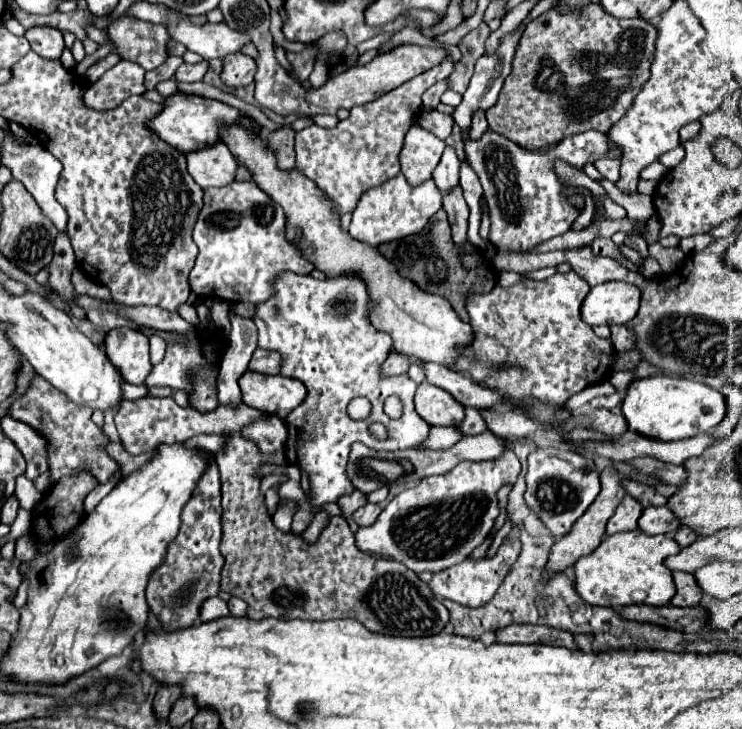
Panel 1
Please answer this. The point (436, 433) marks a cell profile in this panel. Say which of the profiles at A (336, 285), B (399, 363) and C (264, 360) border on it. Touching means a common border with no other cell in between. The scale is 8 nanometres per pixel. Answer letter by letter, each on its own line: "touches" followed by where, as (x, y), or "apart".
A: touches (427, 437)
B: apart
C: apart

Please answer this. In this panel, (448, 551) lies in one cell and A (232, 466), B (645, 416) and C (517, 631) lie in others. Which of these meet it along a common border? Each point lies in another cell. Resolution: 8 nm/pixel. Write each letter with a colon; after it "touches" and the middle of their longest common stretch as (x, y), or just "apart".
A: touches (383, 556)
B: apart
C: apart

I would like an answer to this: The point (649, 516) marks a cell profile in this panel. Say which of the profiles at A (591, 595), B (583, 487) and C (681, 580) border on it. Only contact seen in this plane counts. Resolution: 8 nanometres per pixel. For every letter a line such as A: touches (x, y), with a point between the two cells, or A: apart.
A: touches (654, 534)
B: apart
C: apart

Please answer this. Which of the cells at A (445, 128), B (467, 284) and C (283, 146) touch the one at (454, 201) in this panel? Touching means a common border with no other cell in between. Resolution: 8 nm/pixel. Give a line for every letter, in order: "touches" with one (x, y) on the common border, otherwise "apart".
A: apart
B: touches (450, 229)
C: apart

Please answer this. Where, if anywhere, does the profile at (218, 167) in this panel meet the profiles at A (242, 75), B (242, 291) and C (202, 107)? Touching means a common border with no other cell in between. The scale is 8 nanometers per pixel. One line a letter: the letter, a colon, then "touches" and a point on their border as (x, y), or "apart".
A: apart
B: touches (219, 186)
C: touches (202, 147)

